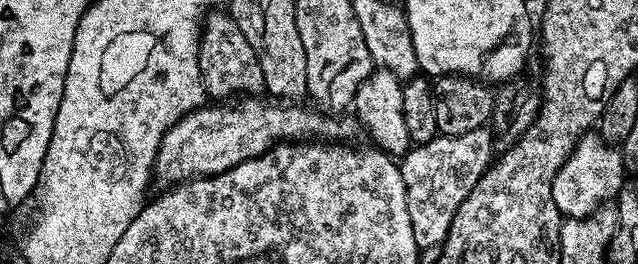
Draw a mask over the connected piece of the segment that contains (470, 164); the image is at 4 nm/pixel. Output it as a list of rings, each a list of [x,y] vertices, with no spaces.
[[[482,126],[460,135],[437,135],[429,142],[413,146],[403,156],[400,172],[403,175],[404,184],[412,183],[412,191],[416,191],[416,175],[420,175],[420,183],[424,183],[424,179],[432,179],[432,171],[440,171],[440,175],[444,175],[444,167],[452,167],[452,183],[448,183],[448,191],[444,191],[444,195],[436,195],[436,199],[448,199],[448,203],[440,203],[440,207],[448,207],[448,211],[428,211],[428,207],[432,207],[432,203],[424,199],[428,191],[420,191],[420,203],[412,203],[412,191],[406,191],[407,209],[413,231],[416,227],[440,227],[440,231],[449,233],[450,222],[454,219],[458,206],[462,205],[462,201],[469,196],[470,190],[493,162],[494,141],[488,130],[487,126]]]

